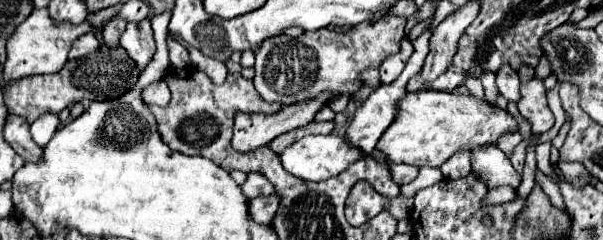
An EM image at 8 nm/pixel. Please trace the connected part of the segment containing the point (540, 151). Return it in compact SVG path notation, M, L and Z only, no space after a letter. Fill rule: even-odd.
M549 140L549 142L543 142L541 146L537 146L537 168L543 170L547 176L551 176L551 178L557 182L557 176L553 176L553 172L551 172L549 150L551 150L551 140Z

